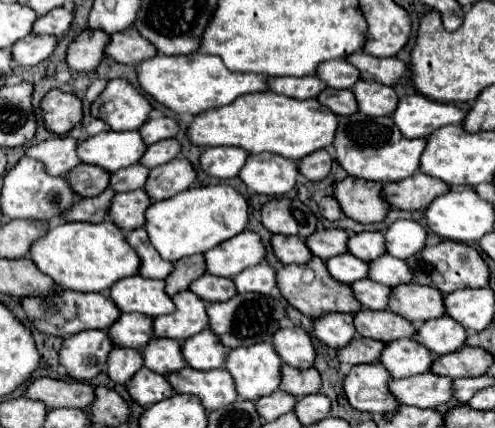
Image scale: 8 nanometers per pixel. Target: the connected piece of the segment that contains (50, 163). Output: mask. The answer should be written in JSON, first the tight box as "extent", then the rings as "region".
{"extent":[25,136,81,176],"region":[[[57,136],[57,138],[45,140],[27,148],[25,154],[39,160],[47,168],[47,174],[63,176],[65,172],[81,164],[81,160],[75,154],[75,146],[77,142],[73,138]]]}

